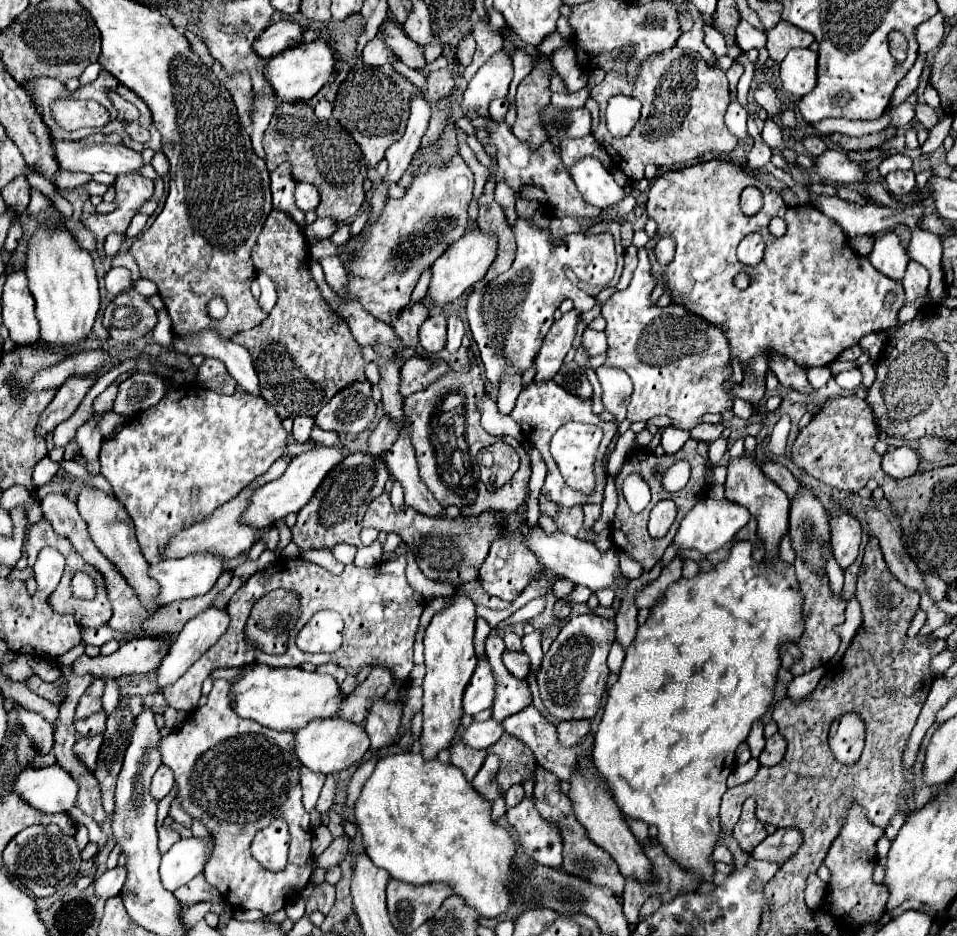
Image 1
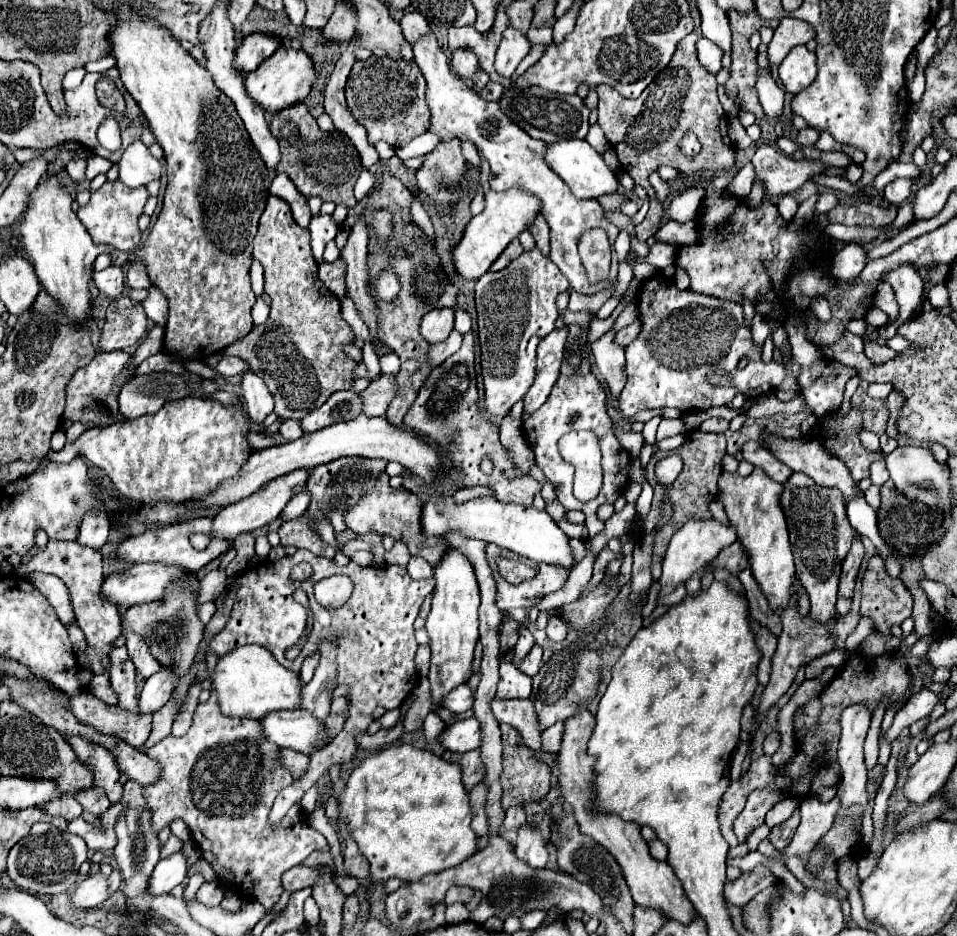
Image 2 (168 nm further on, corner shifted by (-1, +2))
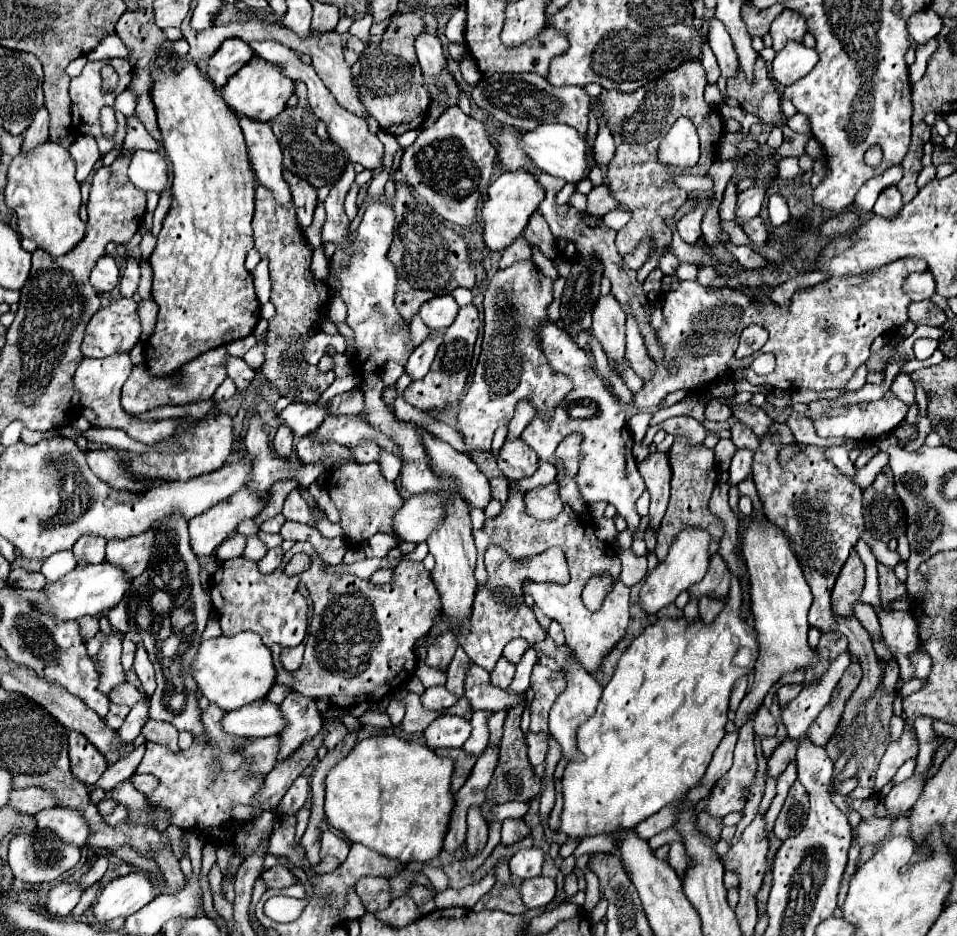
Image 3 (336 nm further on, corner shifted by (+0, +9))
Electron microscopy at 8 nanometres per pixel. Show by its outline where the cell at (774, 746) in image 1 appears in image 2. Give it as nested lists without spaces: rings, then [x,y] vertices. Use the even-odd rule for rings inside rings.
[[[770,732],[766,736],[766,740],[764,740],[764,754],[772,756],[778,750],[778,746],[780,746],[780,734],[778,732]]]

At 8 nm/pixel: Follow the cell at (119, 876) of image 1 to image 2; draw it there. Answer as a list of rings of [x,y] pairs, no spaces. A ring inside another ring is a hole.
[[[94,874],[76,886],[70,902],[76,908],[96,908],[106,898],[108,898],[108,878],[102,878],[102,874]]]

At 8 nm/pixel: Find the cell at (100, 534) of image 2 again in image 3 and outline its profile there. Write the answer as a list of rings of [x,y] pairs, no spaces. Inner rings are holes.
[[[83,535],[75,545],[73,545],[73,553],[75,559],[81,561],[85,559],[87,563],[101,563],[105,559],[105,537],[97,537],[97,535]]]

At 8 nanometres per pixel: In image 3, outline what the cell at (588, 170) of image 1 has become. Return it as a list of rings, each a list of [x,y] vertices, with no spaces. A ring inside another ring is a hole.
[[[561,123],[539,125],[537,129],[521,135],[519,147],[527,153],[527,157],[541,171],[545,171],[553,177],[561,177],[569,183],[581,181],[589,169],[589,165],[587,165],[587,139],[583,135],[579,135],[577,131],[573,131],[573,127],[569,127],[569,125],[561,125]]]

